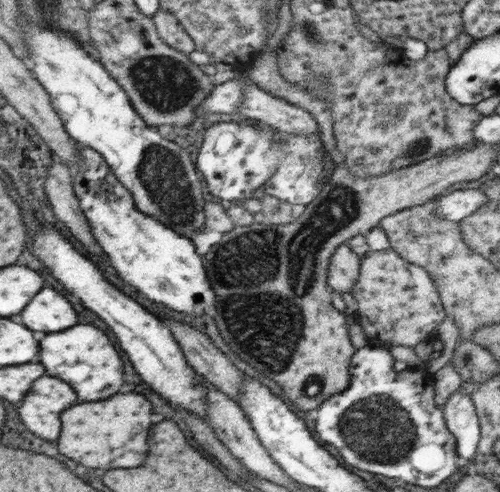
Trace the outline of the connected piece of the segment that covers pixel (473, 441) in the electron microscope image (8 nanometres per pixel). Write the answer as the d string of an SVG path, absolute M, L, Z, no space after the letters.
M458 389L447 399L443 409L446 426L456 438L456 445L459 445L460 457L465 457L472 464L481 439L481 429L471 395Z

